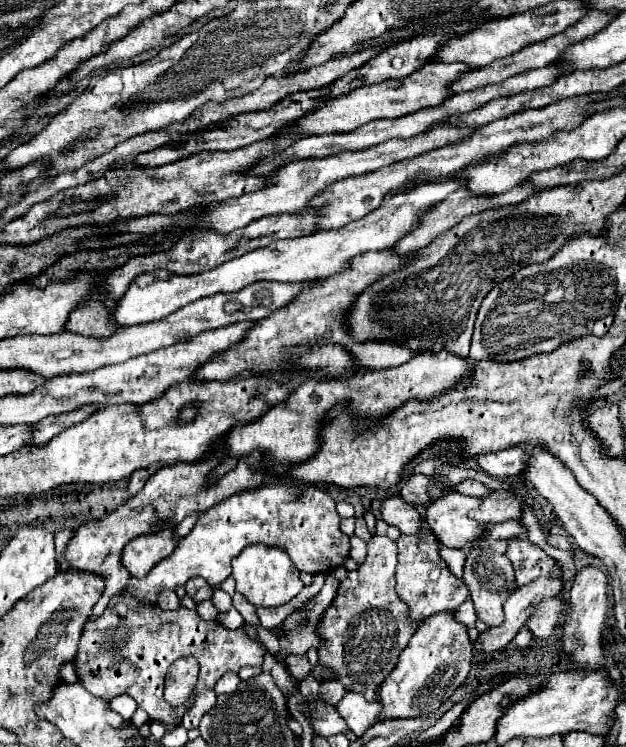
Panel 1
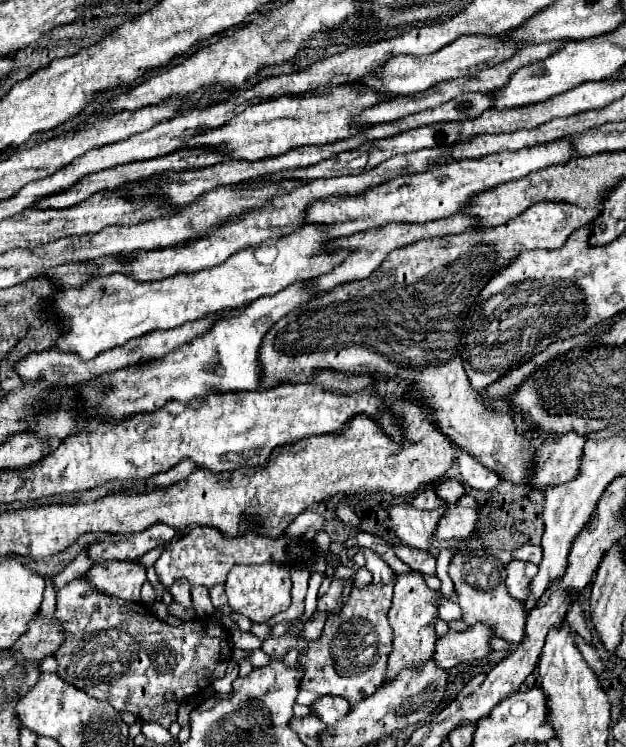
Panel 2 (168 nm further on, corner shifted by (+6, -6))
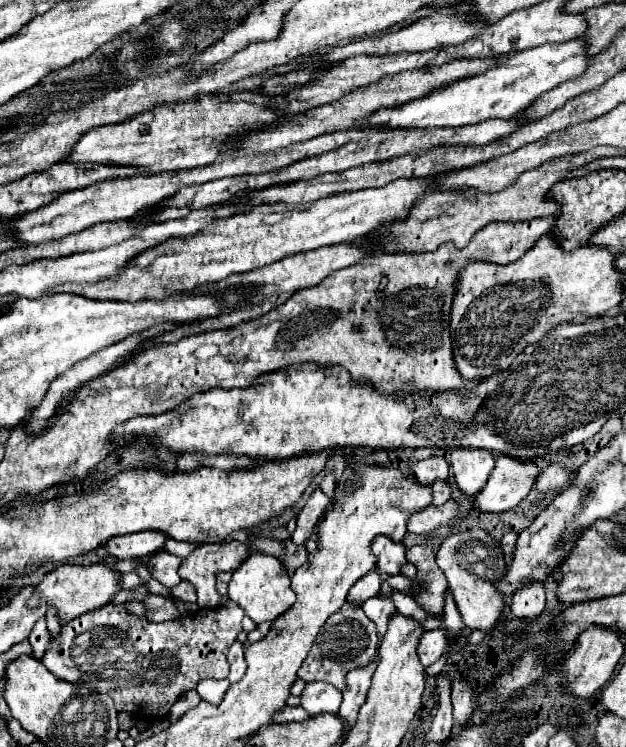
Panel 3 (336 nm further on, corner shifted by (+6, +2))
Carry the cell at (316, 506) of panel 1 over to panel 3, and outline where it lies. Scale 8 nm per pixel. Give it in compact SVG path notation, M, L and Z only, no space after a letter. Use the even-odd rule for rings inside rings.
M232 541L228 545L198 545L190 557L182 559L178 575L180 579L194 585L200 609L216 609L222 605L224 595L220 595L214 587L216 571L230 571L238 567L246 559L246 555L248 547L240 541Z

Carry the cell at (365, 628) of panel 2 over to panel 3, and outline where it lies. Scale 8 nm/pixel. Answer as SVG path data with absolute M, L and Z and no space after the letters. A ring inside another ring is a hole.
M346 603L338 613L330 615L328 621L322 625L318 639L314 641L312 649L308 651L308 657L304 659L298 675L306 683L324 681L324 683L334 685L338 691L342 691L346 687L346 683L344 683L346 673L350 669L368 665L376 655L376 645L378 645L376 625L364 615L364 611L360 607L352 607Z

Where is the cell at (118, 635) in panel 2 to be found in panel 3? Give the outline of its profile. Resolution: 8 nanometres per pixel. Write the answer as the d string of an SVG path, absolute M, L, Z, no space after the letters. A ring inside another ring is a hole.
M228 601L220 609L200 609L194 615L164 623L152 623L146 617L130 615L126 613L124 605L106 605L102 609L90 611L88 615L80 615L80 619L72 619L72 623L66 623L58 639L50 641L50 647L42 661L48 671L52 671L52 675L68 683L84 685L98 693L110 695L118 711L132 715L156 715L164 719L168 717L170 707L180 699L180 695L192 691L202 679L228 677L226 655L230 645L242 631L242 617L244 611L232 601Z

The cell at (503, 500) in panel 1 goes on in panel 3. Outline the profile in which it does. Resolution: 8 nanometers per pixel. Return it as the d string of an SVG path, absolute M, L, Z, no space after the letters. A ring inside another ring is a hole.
M448 501L440 507L426 507L424 511L416 511L408 517L408 523L406 523L406 529L410 533L418 533L418 535L424 535L424 533L430 533L434 529L438 529L440 525L450 525L452 517L456 517L458 513L458 507L456 507L456 501Z

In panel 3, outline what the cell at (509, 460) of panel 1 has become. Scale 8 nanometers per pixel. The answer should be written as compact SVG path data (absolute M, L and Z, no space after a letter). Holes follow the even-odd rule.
M454 449L450 453L450 469L454 473L454 481L466 495L476 495L484 489L492 467L494 455L490 451Z

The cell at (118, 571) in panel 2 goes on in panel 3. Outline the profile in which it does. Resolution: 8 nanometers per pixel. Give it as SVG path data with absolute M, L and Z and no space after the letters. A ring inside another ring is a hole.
M60 565L36 585L36 593L32 599L26 603L30 609L36 609L40 605L40 599L44 599L46 607L54 607L56 619L60 625L76 619L78 615L84 615L88 611L104 607L110 597L120 589L120 575L108 569L106 565L88 565L88 567L78 567L78 565Z

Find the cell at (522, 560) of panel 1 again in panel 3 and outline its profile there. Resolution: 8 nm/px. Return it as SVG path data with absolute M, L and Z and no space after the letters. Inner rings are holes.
M532 585L524 587L524 591L516 591L516 599L512 599L512 615L520 621L534 621L542 615L544 611L544 587L542 585Z

